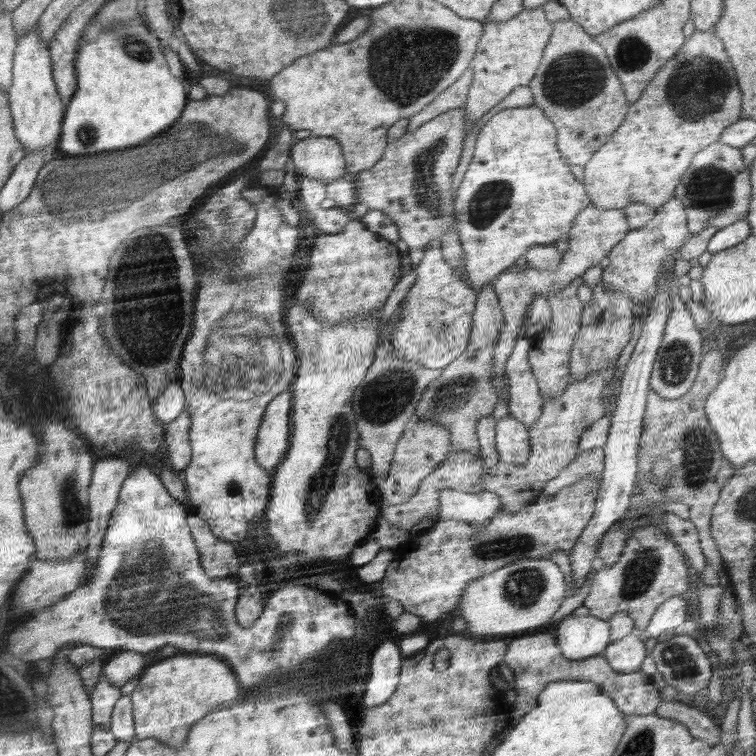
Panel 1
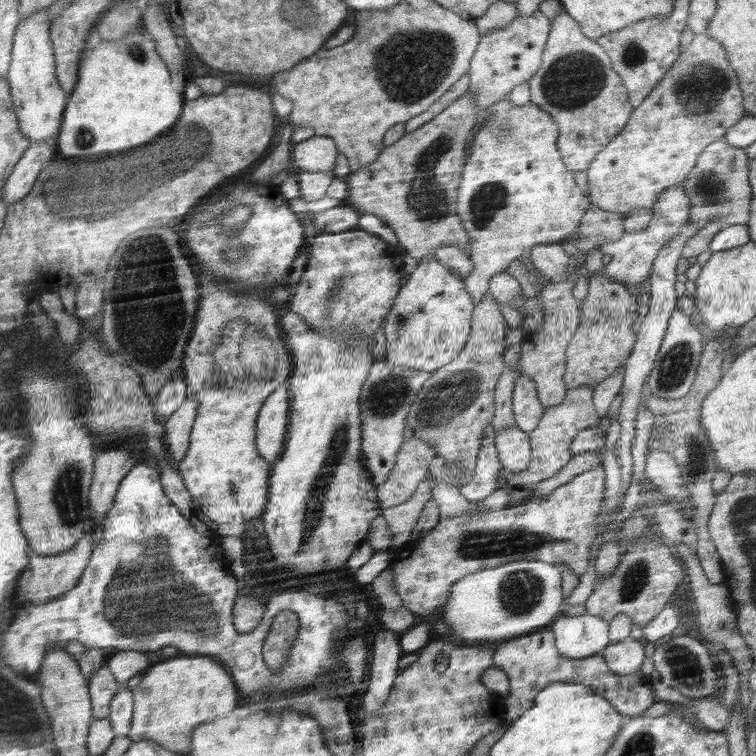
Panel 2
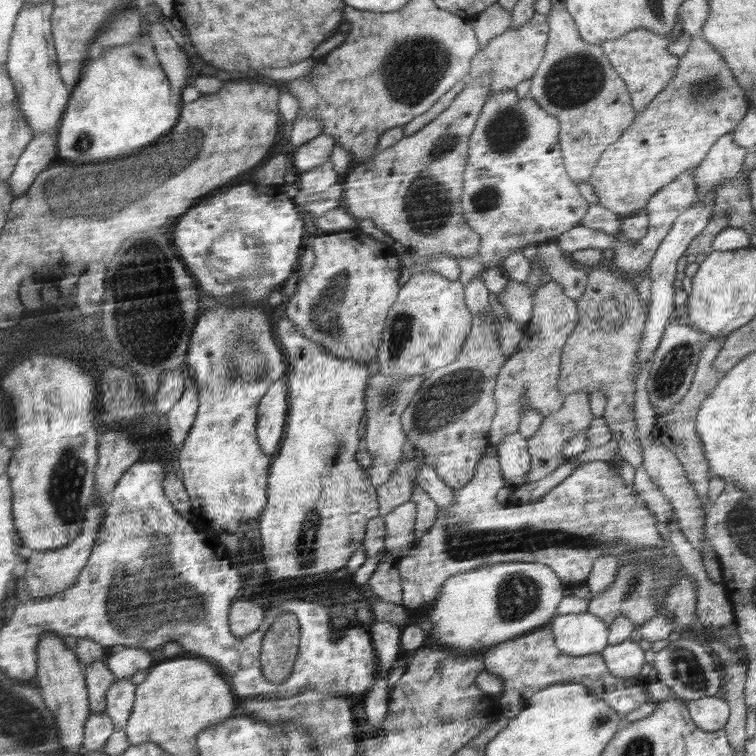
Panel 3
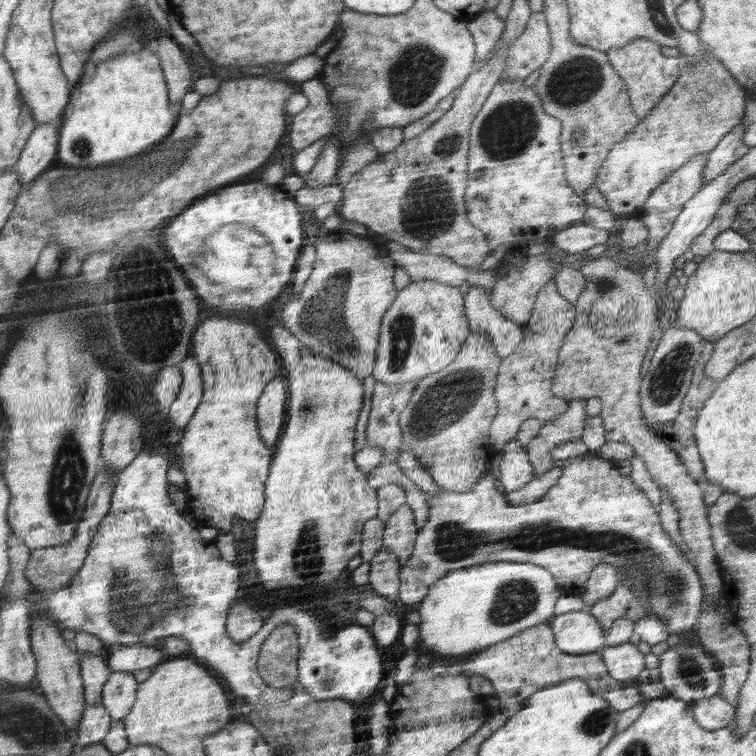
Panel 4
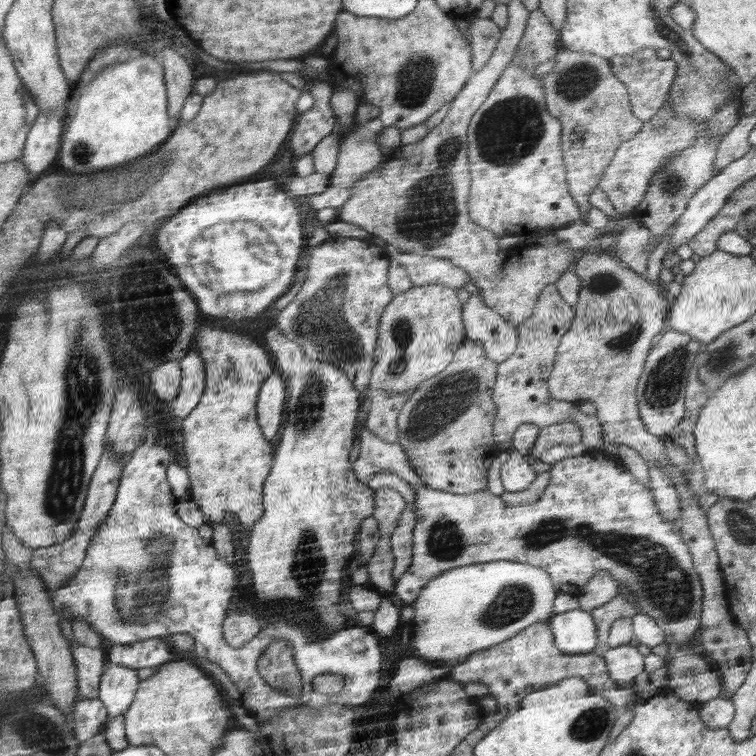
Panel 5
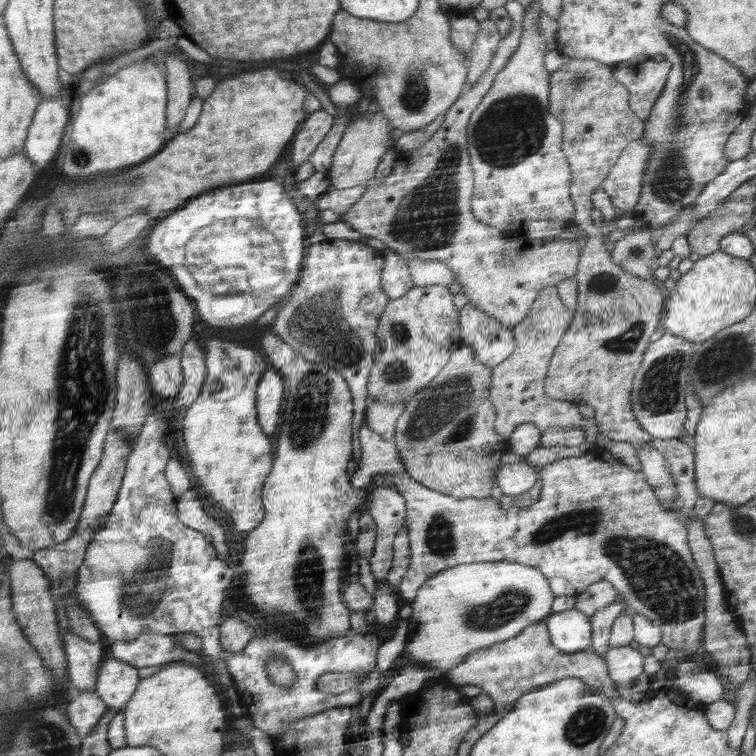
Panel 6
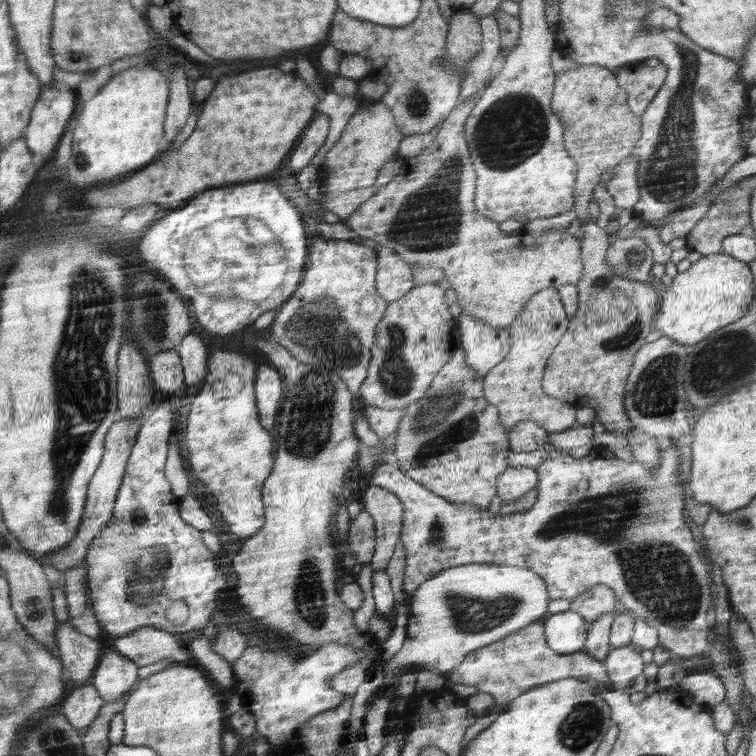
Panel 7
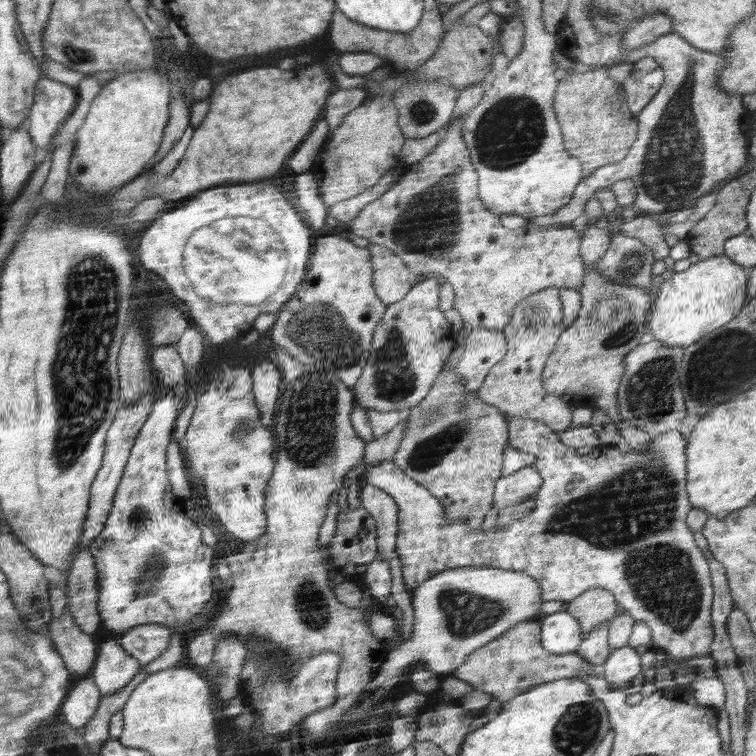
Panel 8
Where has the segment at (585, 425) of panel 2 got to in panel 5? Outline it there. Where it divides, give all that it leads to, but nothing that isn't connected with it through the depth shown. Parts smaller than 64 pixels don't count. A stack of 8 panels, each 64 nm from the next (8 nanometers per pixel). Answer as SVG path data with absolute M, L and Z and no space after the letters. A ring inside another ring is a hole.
M574 421L552 424L547 428L540 429L540 435L529 455L535 462L542 462L540 454L544 454L546 450L553 449L556 445L576 445L581 441L581 429Z

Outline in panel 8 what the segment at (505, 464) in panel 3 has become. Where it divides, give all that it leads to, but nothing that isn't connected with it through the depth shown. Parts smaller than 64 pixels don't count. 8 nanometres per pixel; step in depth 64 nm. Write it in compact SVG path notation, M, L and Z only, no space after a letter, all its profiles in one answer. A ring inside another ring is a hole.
M533 465L502 476L496 486L495 503L500 511L507 506L520 504L538 493L543 486L543 477Z

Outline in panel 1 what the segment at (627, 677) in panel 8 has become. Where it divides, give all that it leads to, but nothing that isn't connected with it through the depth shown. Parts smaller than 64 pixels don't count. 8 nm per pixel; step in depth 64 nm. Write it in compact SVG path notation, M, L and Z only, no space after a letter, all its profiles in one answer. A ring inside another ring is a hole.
M630 633L616 642L611 642L602 655L607 658L612 670L620 673L634 672L638 671L642 660L646 658L646 648L636 634Z

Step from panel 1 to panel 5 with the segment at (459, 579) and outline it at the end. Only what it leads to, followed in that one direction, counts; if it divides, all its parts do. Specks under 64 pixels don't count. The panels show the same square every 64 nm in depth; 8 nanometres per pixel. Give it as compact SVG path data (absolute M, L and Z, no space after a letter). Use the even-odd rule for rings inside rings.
M607 455L606 460L594 458L594 456L580 456L571 457L561 462L555 463L547 472L549 472L550 484L544 490L544 494L534 504L508 506L501 496L494 496L490 491L482 491L482 493L473 493L468 495L450 494L432 488L422 488L422 486L414 486L416 496L412 505L408 508L415 514L416 524L414 530L414 557L411 561L411 566L408 567L407 572L402 577L397 579L395 584L395 592L401 600L409 604L414 604L420 596L422 590L426 588L428 581L434 580L439 574L446 573L447 570L460 568L460 566L470 566L474 564L484 564L493 561L512 561L530 564L531 566L541 567L551 575L551 581L555 583L555 589L562 594L570 594L572 596L579 596L583 593L585 587L596 577L601 570L609 572L610 576L618 583L626 585L629 594L637 602L640 612L653 618L662 630L665 632L666 643L686 644L692 640L694 630L698 630L701 626L700 612L703 612L702 604L702 584L698 578L698 572L695 570L694 559L691 557L690 550L687 543L684 542L683 536L679 530L677 523L673 523L665 519L660 514L658 504L655 502L654 492L652 492L644 484L640 484L636 477L623 466L619 459Z

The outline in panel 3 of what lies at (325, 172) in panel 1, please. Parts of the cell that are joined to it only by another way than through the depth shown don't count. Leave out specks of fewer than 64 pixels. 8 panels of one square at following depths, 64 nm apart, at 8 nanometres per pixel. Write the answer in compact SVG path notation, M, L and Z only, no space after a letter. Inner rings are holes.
M329 134L317 136L295 148L292 165L296 166L299 174L311 171L331 156L334 145L335 140Z

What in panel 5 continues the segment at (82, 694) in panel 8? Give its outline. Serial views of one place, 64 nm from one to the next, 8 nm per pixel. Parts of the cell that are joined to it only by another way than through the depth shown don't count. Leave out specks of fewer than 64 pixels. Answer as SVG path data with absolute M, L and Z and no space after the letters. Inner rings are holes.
M81 698L75 702L72 726L80 744L100 732L110 716L104 703L96 698Z

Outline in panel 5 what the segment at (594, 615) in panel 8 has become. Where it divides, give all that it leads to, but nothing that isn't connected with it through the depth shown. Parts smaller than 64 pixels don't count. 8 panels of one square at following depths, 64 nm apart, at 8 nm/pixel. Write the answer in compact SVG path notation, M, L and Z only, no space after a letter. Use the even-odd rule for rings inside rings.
M601 570L596 577L585 587L579 595L579 607L592 612L594 609L606 604L618 594L618 583L610 576L609 572Z

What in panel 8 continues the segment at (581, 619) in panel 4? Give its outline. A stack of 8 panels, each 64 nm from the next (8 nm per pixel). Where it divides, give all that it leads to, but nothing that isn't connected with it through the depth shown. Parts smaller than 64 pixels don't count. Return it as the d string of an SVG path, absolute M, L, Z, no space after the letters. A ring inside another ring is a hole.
M559 611L539 617L542 623L542 647L552 654L574 653L584 638L582 626L575 615Z

